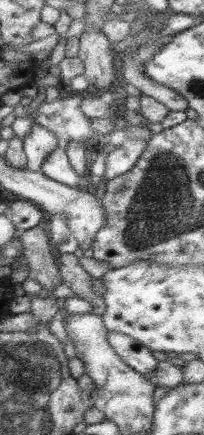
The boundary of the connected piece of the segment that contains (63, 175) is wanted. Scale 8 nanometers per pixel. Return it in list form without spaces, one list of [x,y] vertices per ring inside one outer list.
[[[59,147],[53,149],[45,158],[45,161],[41,164],[40,172],[45,177],[62,183],[63,185],[72,188],[78,185],[79,189],[91,190],[92,182],[83,180],[81,176],[77,175],[71,169],[66,153]]]

